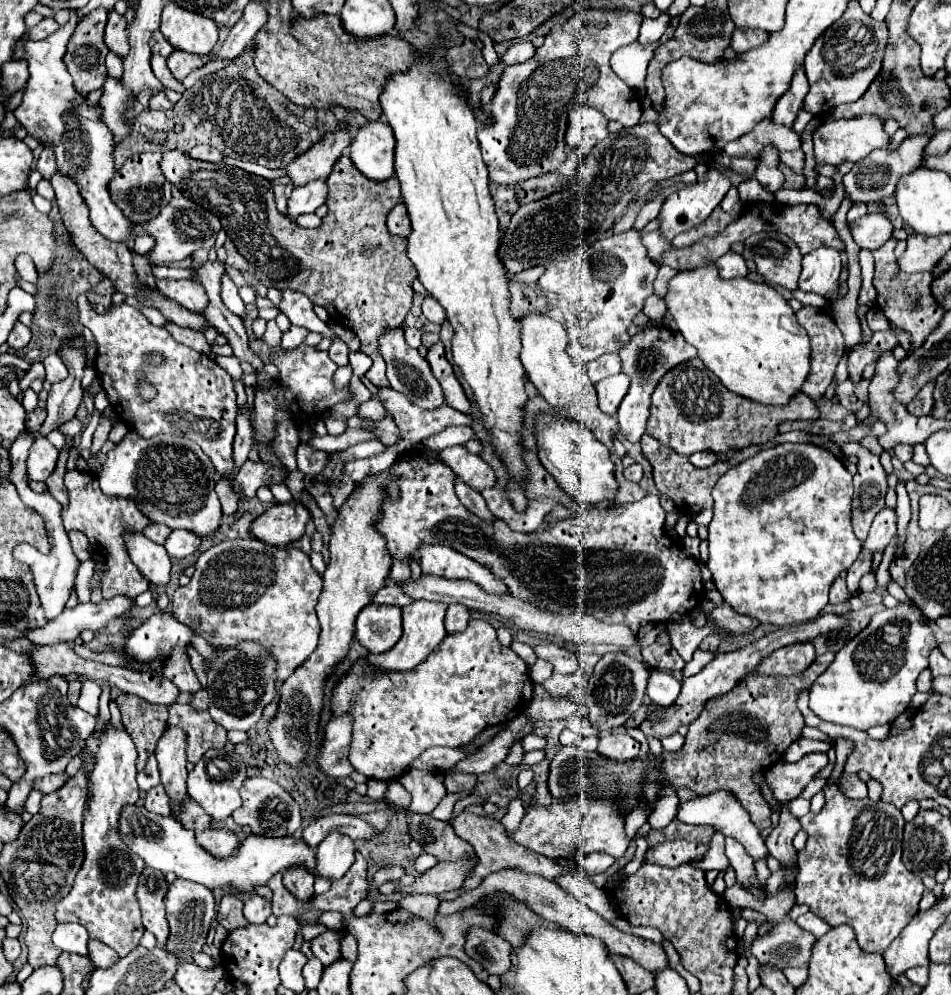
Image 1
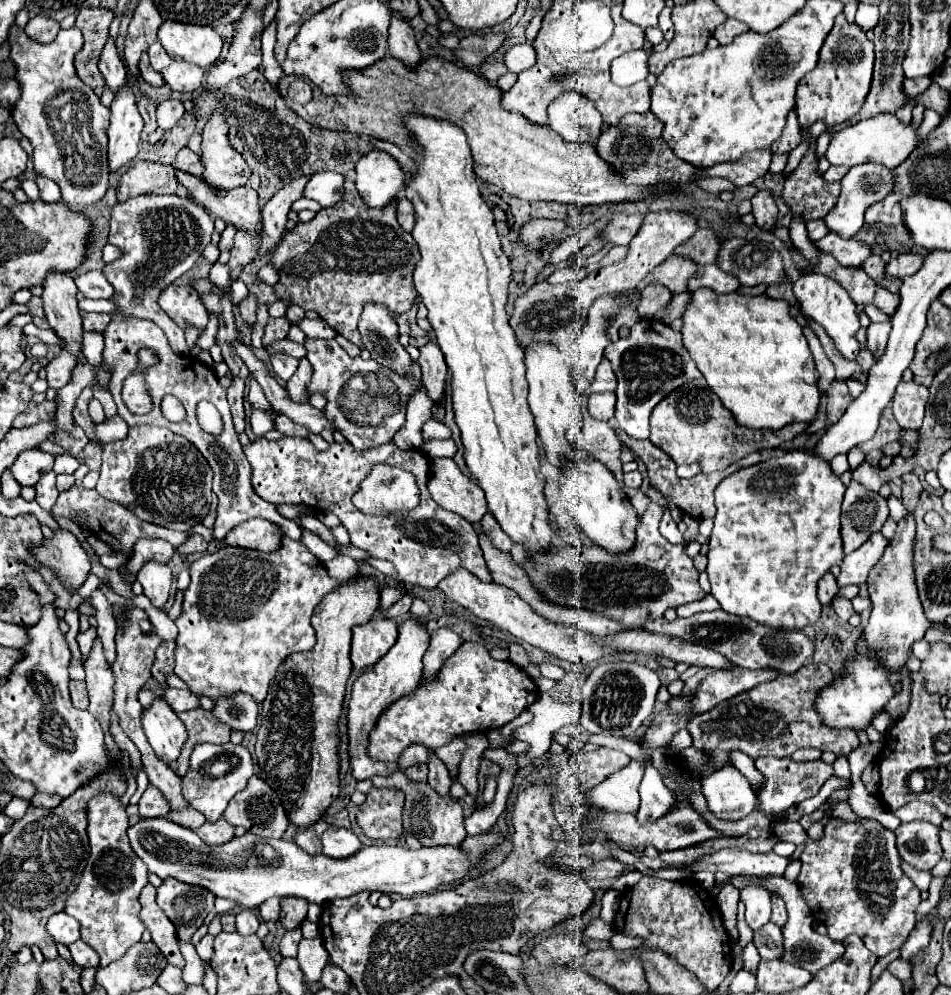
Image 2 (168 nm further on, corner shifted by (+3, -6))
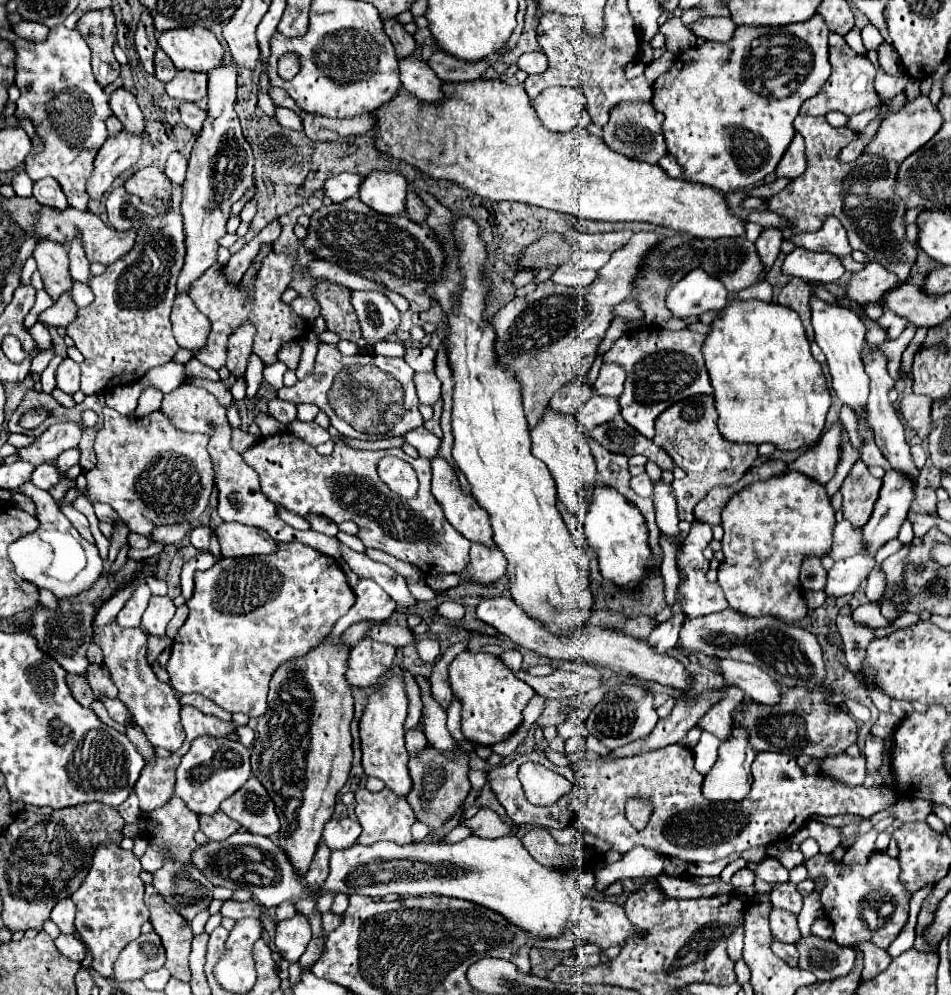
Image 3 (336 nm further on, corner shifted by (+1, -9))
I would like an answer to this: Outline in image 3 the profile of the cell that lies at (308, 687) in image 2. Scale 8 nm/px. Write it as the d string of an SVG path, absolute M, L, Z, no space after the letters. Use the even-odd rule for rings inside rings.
M327 641L319 645L315 651L309 651L305 657L287 661L279 667L279 671L271 679L269 687L269 709L259 719L257 725L257 743L251 749L251 765L253 775L267 787L267 793L275 801L277 815L281 819L279 829L279 847L285 851L287 859L305 875L311 859L317 851L317 845L323 835L325 823L331 819L337 803L337 793L349 779L353 749L351 749L351 719L353 719L353 697L351 687L345 681L349 647L335 643L335 647L327 647Z

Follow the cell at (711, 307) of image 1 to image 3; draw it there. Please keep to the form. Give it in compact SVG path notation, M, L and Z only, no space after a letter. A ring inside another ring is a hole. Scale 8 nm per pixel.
M731 301L711 323L711 333L703 345L703 357L715 389L715 409L719 413L719 433L733 443L771 443L779 451L797 451L815 445L825 427L831 405L821 365L813 359L805 329L799 315L777 303L763 301Z

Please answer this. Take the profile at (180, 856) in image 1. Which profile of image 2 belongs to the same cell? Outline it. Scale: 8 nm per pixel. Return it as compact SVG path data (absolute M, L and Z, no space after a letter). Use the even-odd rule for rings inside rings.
M141 818L127 830L133 852L147 864L151 874L159 878L175 878L183 884L207 888L219 898L235 900L241 908L257 908L267 898L299 896L315 904L327 904L335 898L353 896L361 890L397 892L401 896L417 896L437 886L465 878L473 868L467 864L461 848L399 848L399 846L365 846L349 860L329 860L323 854L309 854L295 842L263 840L245 834L229 844L209 846L199 836L167 818ZM267 842L275 856L271 860L257 854L257 844Z

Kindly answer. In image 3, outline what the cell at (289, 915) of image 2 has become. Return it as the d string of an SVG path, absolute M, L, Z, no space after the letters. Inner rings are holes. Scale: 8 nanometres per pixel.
M297 913L293 919L277 923L275 947L285 961L297 963L299 957L305 953L309 941L311 941L311 927L307 919L303 919L303 915Z

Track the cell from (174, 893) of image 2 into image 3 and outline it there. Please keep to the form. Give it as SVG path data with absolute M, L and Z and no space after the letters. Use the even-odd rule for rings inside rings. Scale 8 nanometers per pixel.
M173 795L163 807L157 807L143 815L155 823L155 827L147 833L149 845L161 845L165 851L169 851L169 855L163 857L163 867L153 873L153 887L163 895L163 899L175 911L179 911L179 915L191 921L201 909L207 909L209 903L213 901L211 881L207 881L207 877L191 863L193 851L199 847L193 839L193 835L199 831L197 813L187 809L187 805L179 797Z

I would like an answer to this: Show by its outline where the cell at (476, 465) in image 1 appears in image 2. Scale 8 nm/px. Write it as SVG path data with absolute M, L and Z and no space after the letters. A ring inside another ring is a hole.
M453 458L431 460L429 492L439 506L463 516L471 524L479 522L487 512L485 494L469 476L461 472Z

